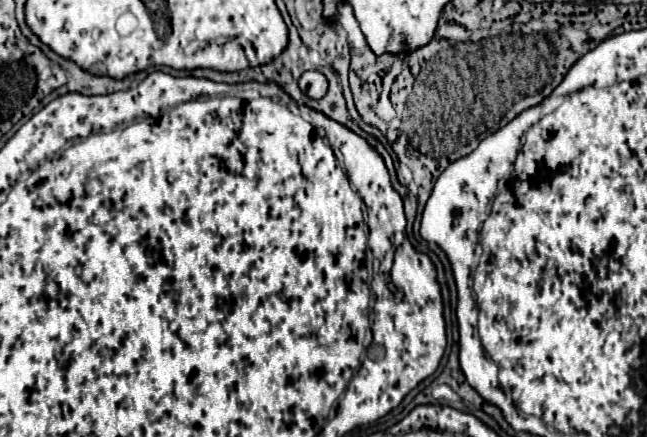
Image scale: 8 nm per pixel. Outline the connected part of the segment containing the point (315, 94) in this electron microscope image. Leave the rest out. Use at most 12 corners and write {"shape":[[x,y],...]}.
{"shape":[[306,71],[298,85],[309,98],[327,94],[327,78],[320,71]]}

